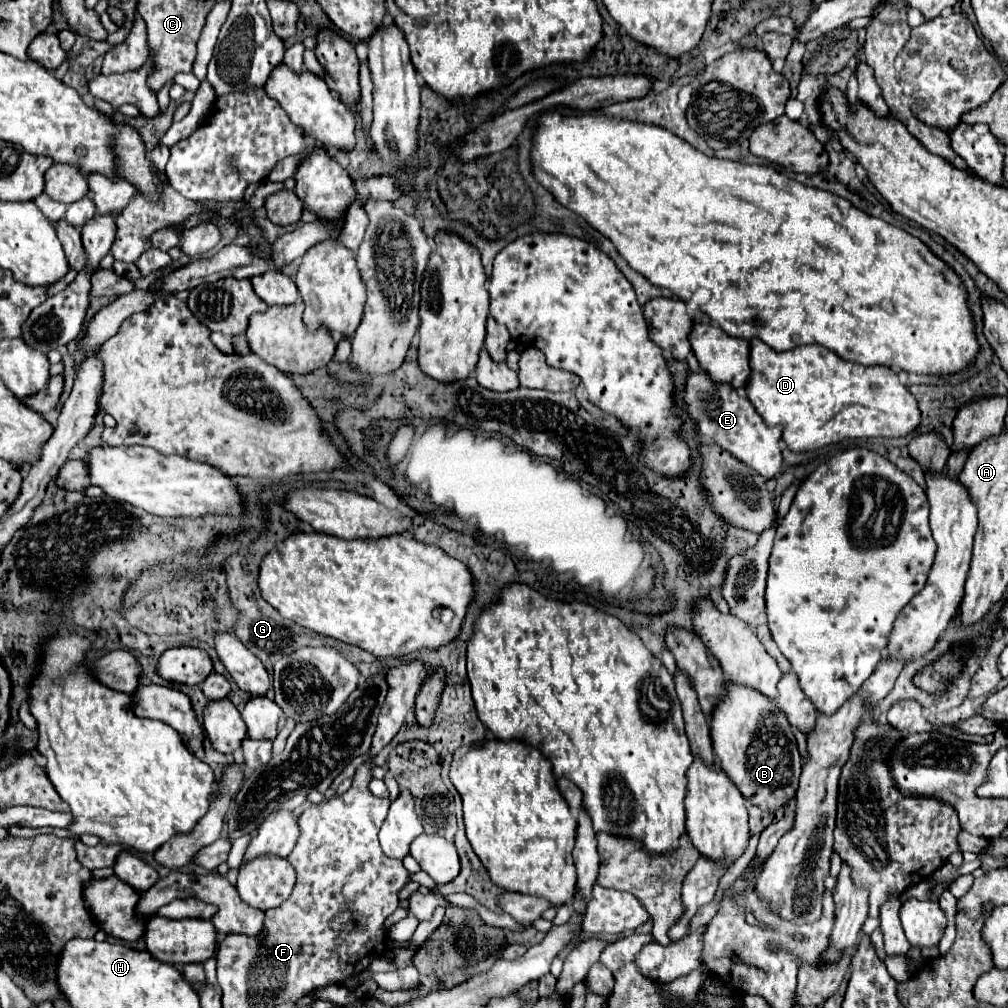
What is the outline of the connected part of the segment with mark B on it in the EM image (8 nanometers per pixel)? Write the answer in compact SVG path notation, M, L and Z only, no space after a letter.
M726 683L726 685L728 685L728 695L720 705L716 705L710 717L710 735L720 767L724 769L724 773L728 773L728 777L732 777L732 783L740 789L740 793L750 805L772 813L784 809L796 795L798 779L802 771L802 755L796 747L792 725L788 723L784 713L778 711L776 703L764 697L762 693L734 683Z

